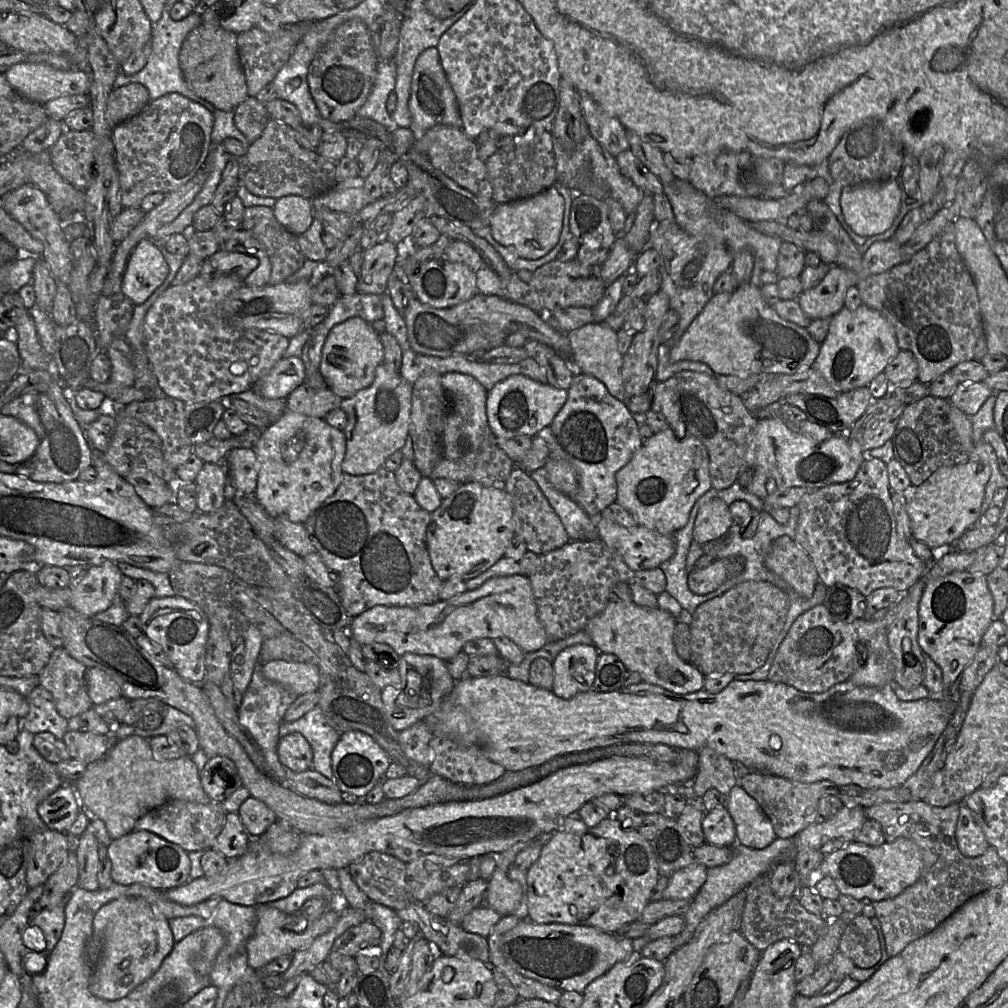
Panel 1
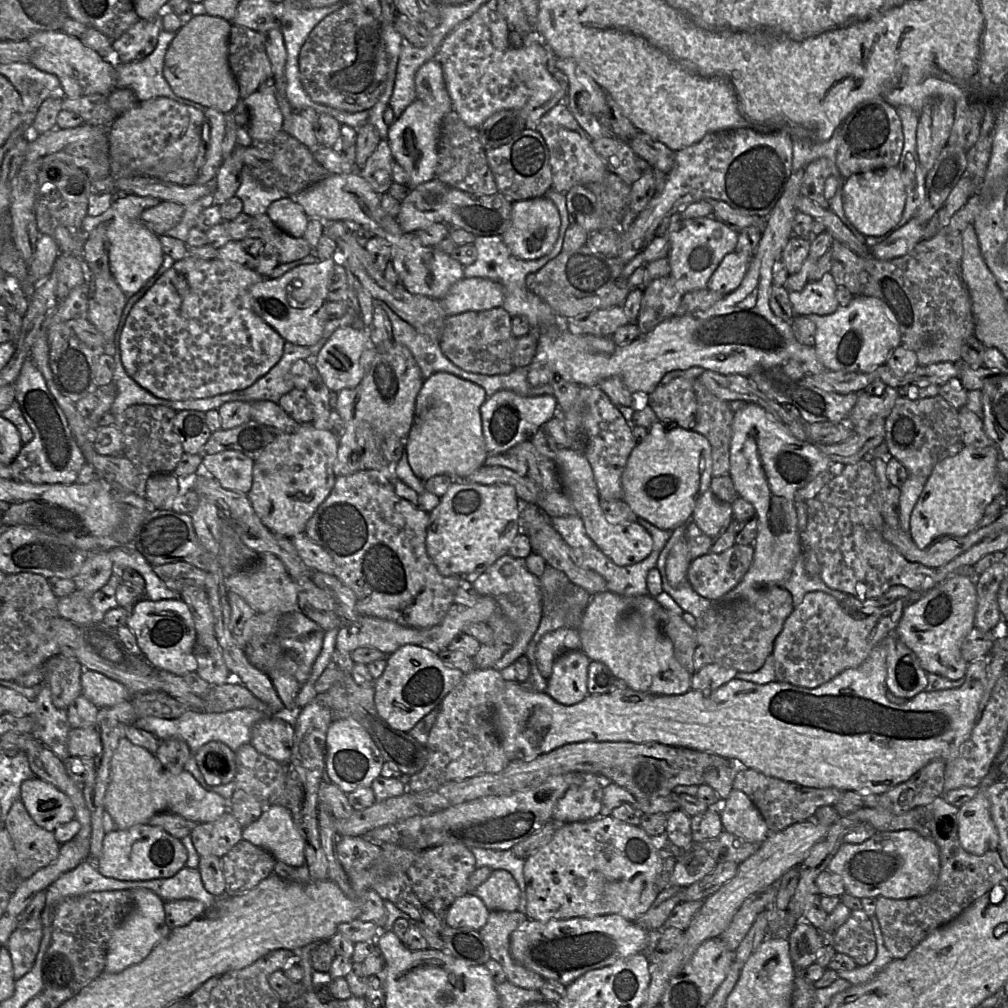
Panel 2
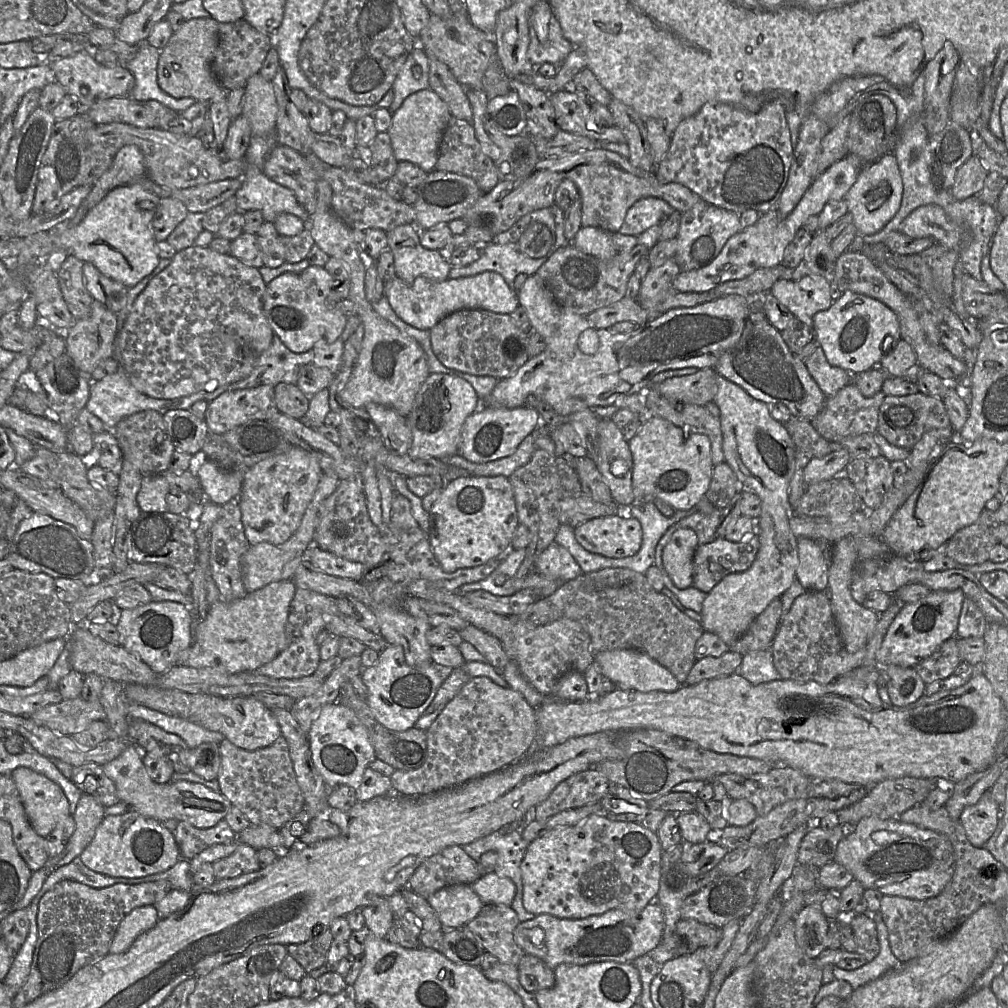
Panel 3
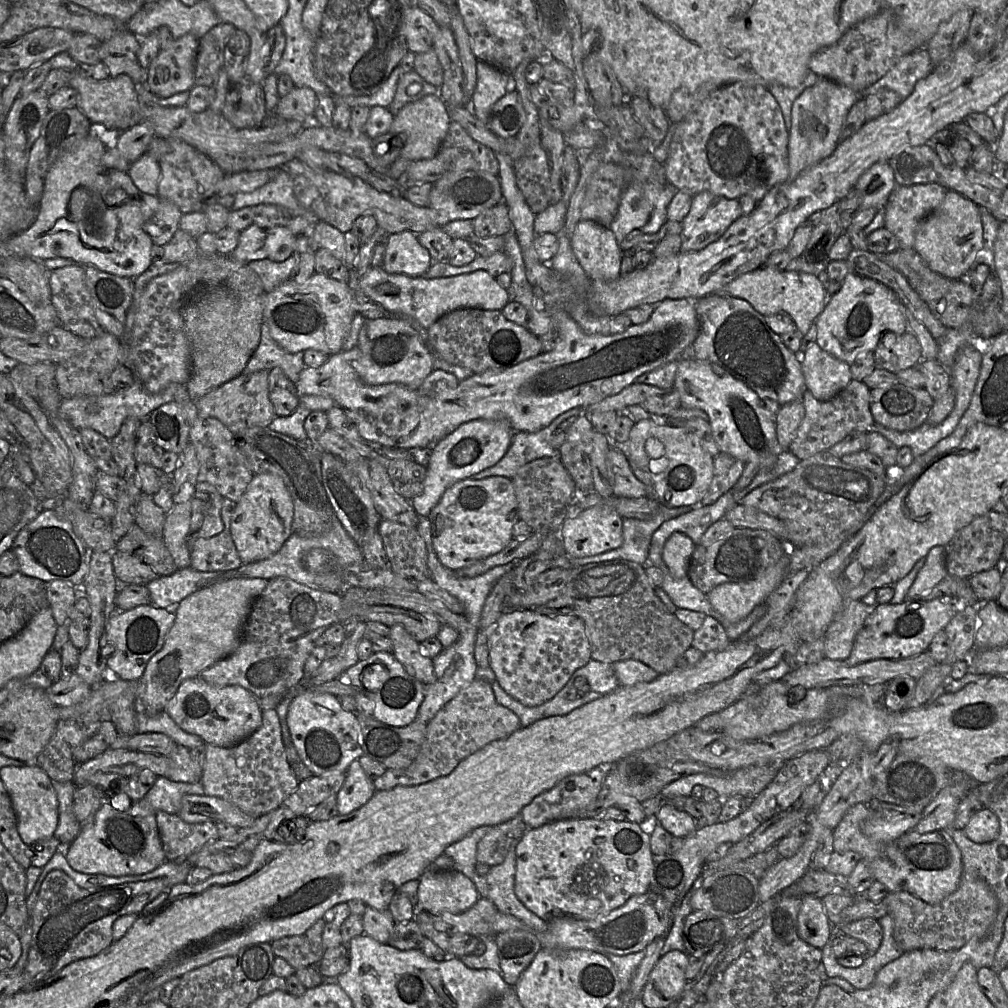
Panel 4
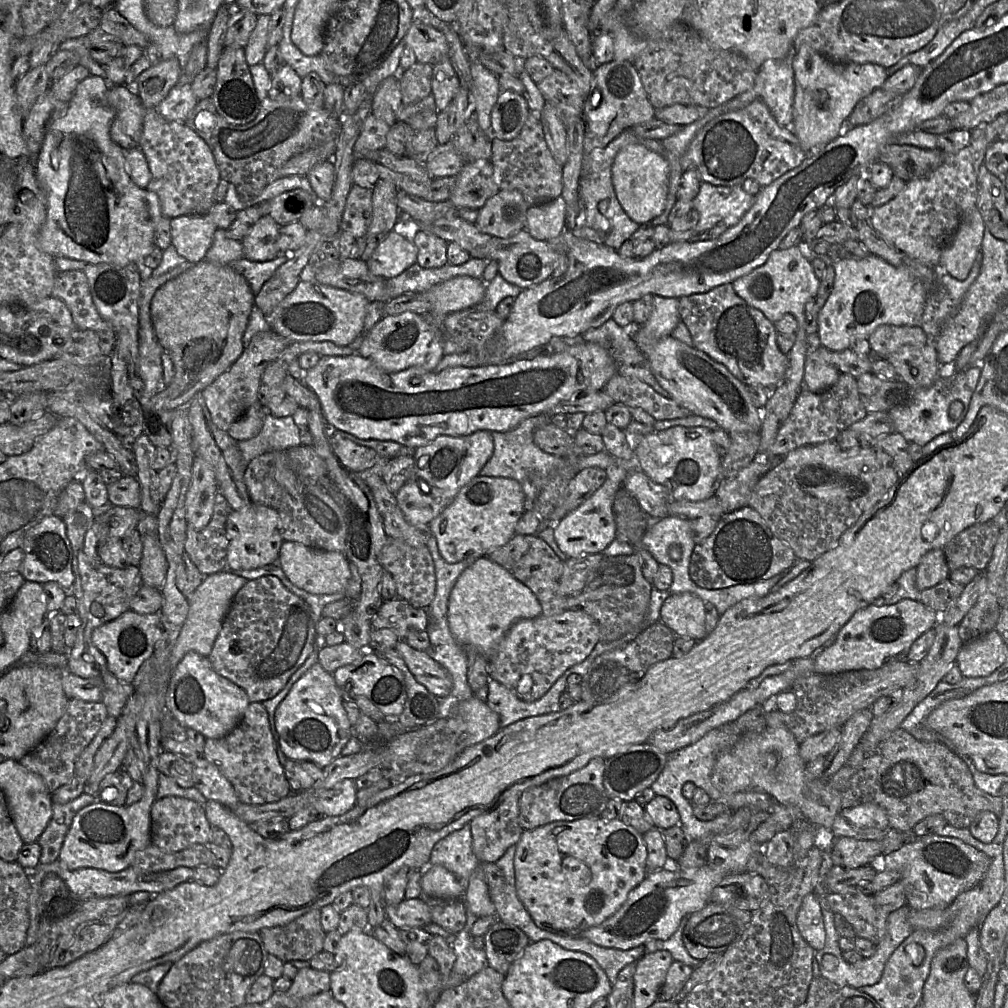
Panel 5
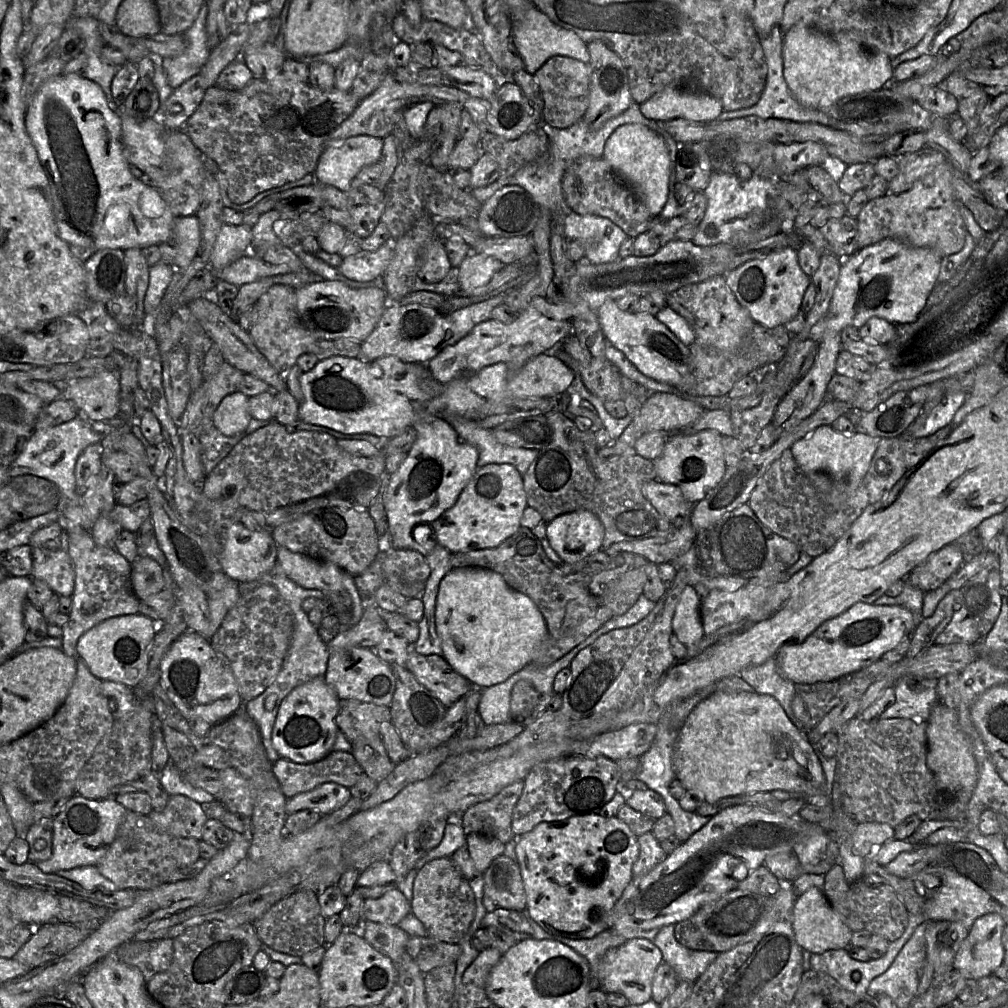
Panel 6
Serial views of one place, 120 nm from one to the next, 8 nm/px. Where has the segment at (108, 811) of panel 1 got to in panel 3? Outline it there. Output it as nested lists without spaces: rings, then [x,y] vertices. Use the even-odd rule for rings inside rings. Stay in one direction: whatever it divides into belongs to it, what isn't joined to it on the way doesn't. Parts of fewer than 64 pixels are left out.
[[[135,743],[129,745],[117,758],[106,763],[105,774],[115,783],[121,802],[141,815],[164,822],[185,822],[199,829],[214,827],[228,814],[231,803],[220,792],[189,781],[159,784],[151,779],[144,763],[143,753]]]

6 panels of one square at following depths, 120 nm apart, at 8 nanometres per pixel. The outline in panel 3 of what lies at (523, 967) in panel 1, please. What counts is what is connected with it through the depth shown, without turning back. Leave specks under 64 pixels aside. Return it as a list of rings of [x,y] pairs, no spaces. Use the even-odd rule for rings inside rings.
[[[653,901],[638,912],[617,909],[583,919],[561,919],[549,914],[537,915],[520,922],[513,931],[513,939],[525,954],[541,959],[554,970],[561,964],[632,962],[653,950],[661,942],[663,931],[663,911],[660,905]]]

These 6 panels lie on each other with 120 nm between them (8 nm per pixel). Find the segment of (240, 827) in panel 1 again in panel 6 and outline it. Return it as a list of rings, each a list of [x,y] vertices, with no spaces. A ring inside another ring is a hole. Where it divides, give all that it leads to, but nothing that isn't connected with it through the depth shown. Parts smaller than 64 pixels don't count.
[[[179,794],[170,795],[162,811],[152,810],[147,816],[162,833],[199,841],[203,826],[208,820],[201,804]]]

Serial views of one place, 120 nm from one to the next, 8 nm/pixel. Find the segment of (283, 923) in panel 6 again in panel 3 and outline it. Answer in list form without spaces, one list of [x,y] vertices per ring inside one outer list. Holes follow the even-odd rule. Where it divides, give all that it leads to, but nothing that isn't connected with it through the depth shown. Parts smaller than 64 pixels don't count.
[[[328,928],[304,943],[285,946],[288,955],[292,956],[309,973],[326,964],[332,940],[333,937]]]

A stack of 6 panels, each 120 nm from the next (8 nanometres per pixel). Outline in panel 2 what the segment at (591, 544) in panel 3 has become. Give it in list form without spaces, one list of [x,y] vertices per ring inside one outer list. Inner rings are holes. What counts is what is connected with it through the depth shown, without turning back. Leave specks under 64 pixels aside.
[[[570,448],[555,453],[562,490],[571,499],[582,518],[586,533],[598,548],[618,565],[633,565],[644,560],[652,551],[653,539],[639,522],[615,523],[608,519],[600,507],[600,496],[590,463],[581,453]]]

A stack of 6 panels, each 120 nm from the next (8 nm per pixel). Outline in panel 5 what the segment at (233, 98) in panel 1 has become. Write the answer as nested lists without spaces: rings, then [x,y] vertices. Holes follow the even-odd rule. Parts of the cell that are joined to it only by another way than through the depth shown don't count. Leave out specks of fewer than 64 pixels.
[[[178,58],[160,59],[136,79],[136,94],[145,108],[156,108],[180,80],[183,68]]]

